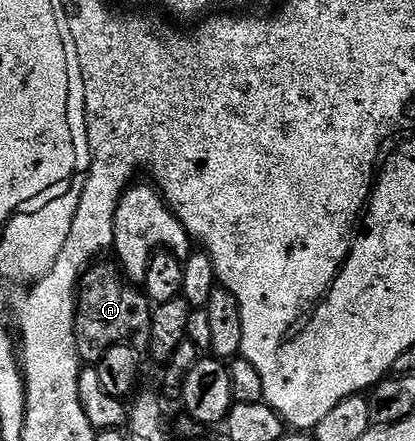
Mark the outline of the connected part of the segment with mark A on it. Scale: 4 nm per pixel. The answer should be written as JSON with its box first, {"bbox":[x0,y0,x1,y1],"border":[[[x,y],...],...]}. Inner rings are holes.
{"bbox":[75,262,152,365],"border":[[[114,262],[111,263],[88,266],[85,271],[87,276],[81,279],[75,317],[75,343],[79,346],[80,360],[87,365],[98,364],[103,354],[122,343],[132,343],[136,348],[143,349],[151,340],[152,303]]]}

